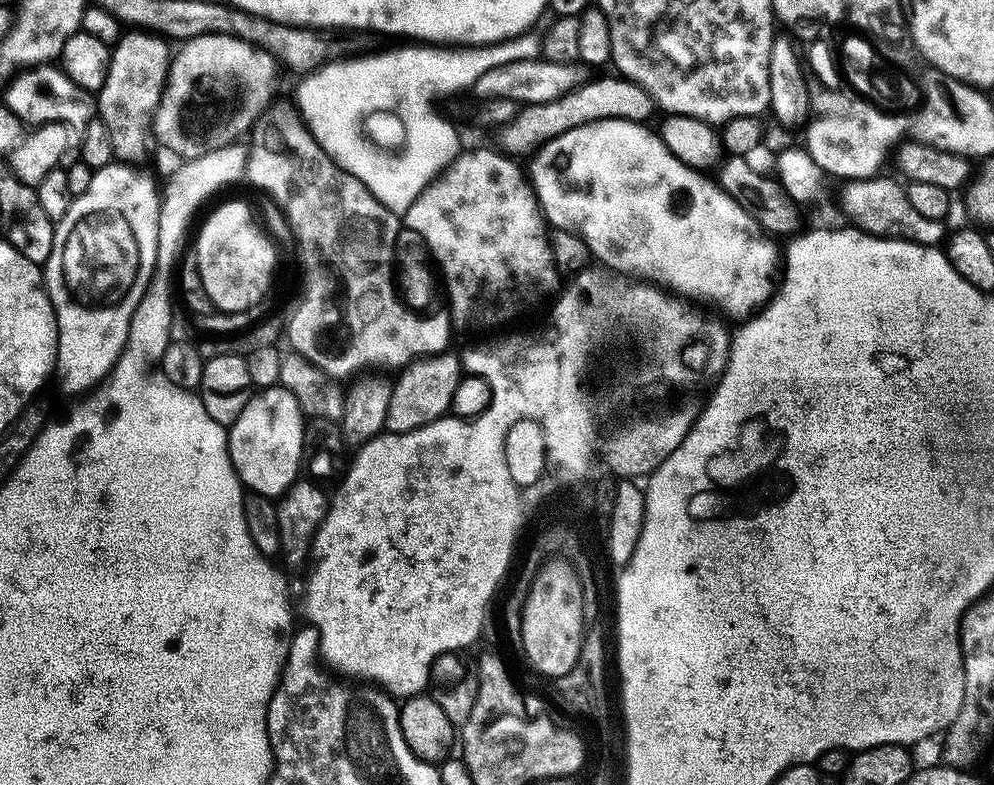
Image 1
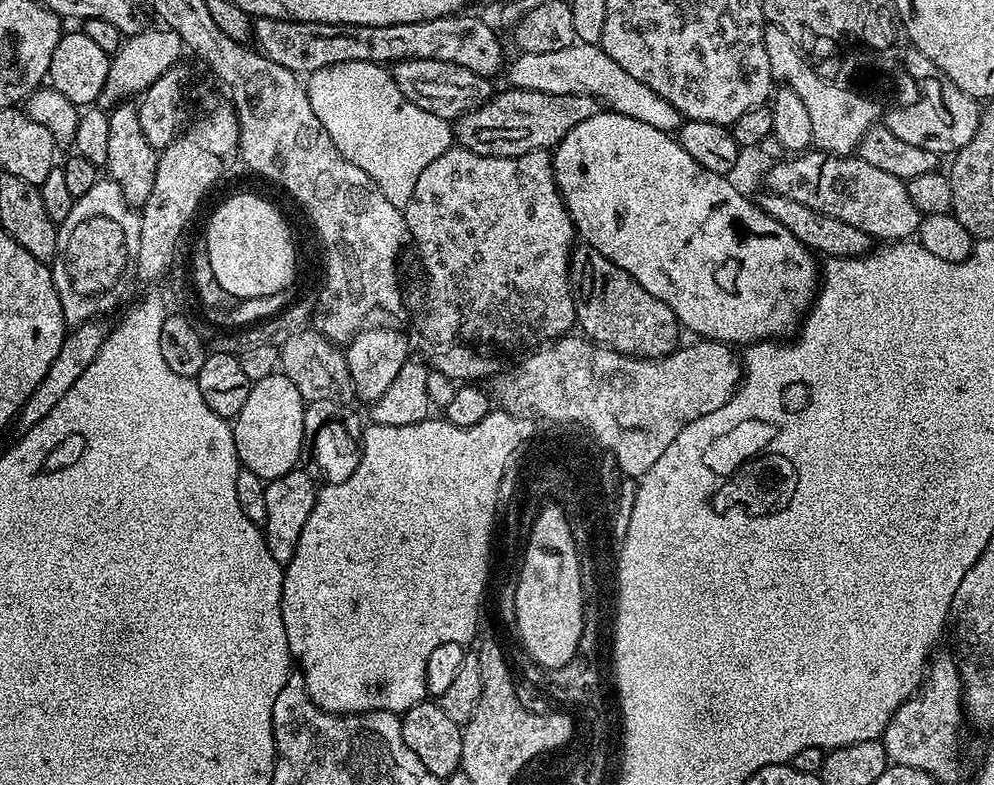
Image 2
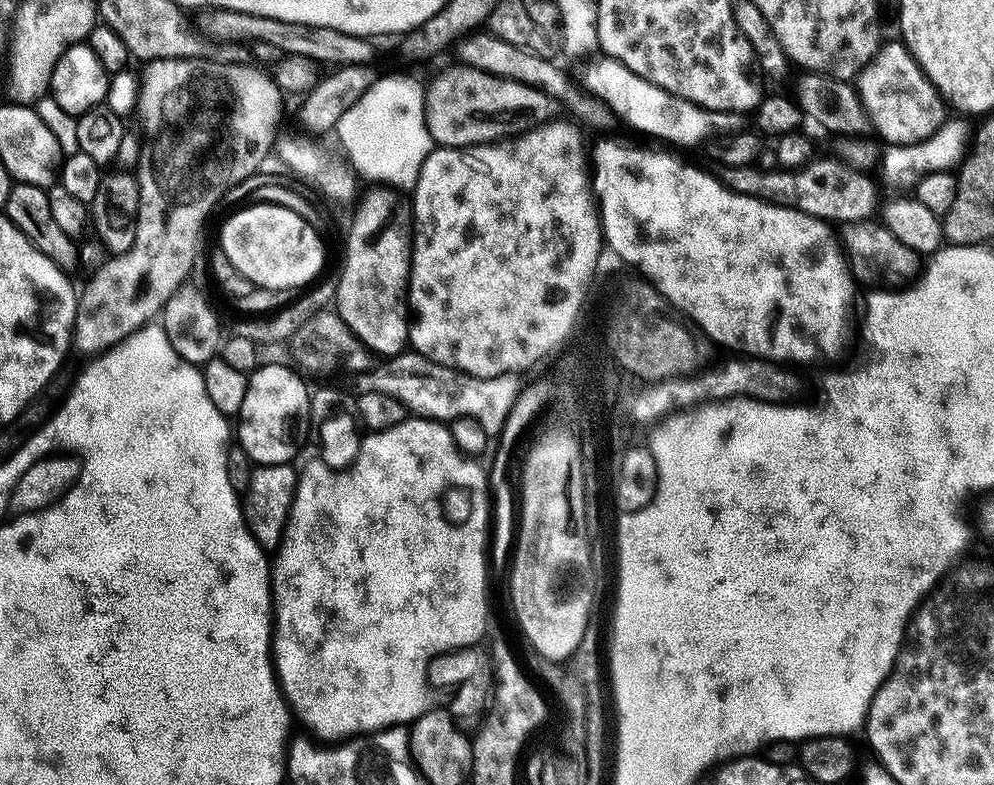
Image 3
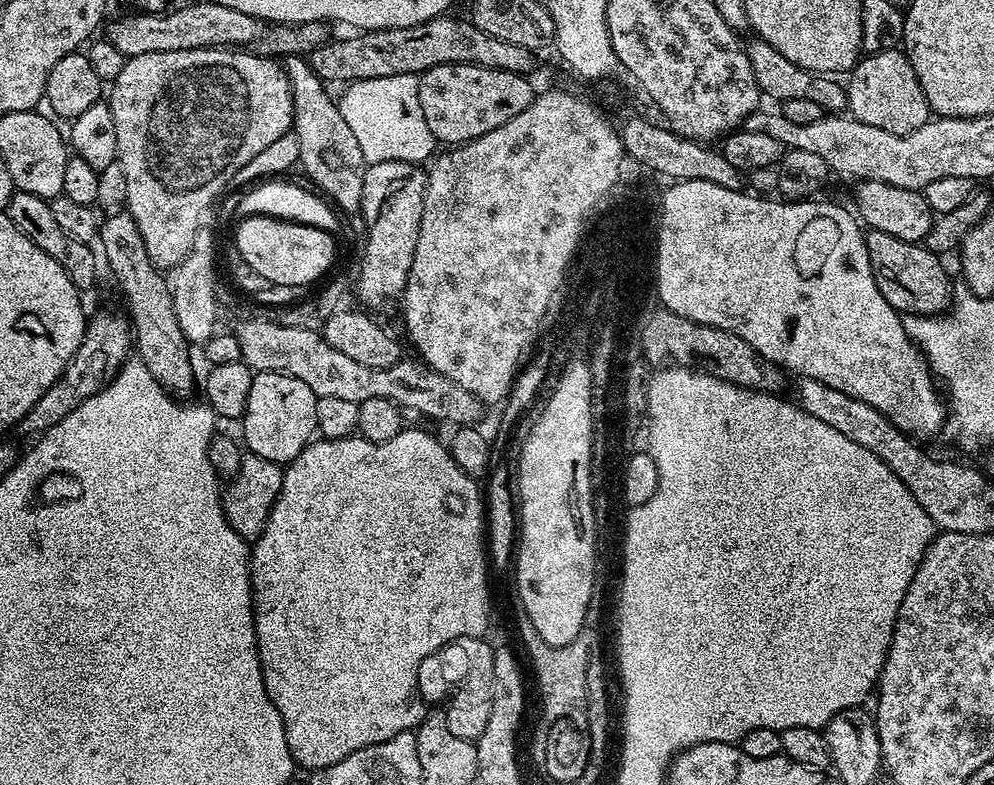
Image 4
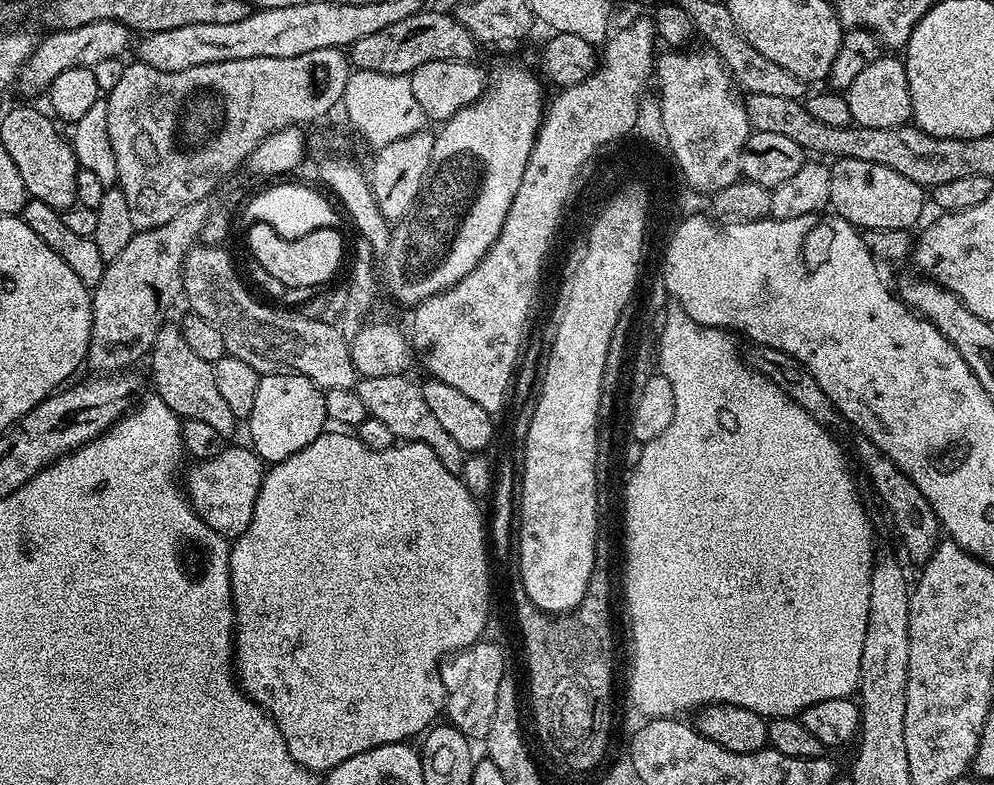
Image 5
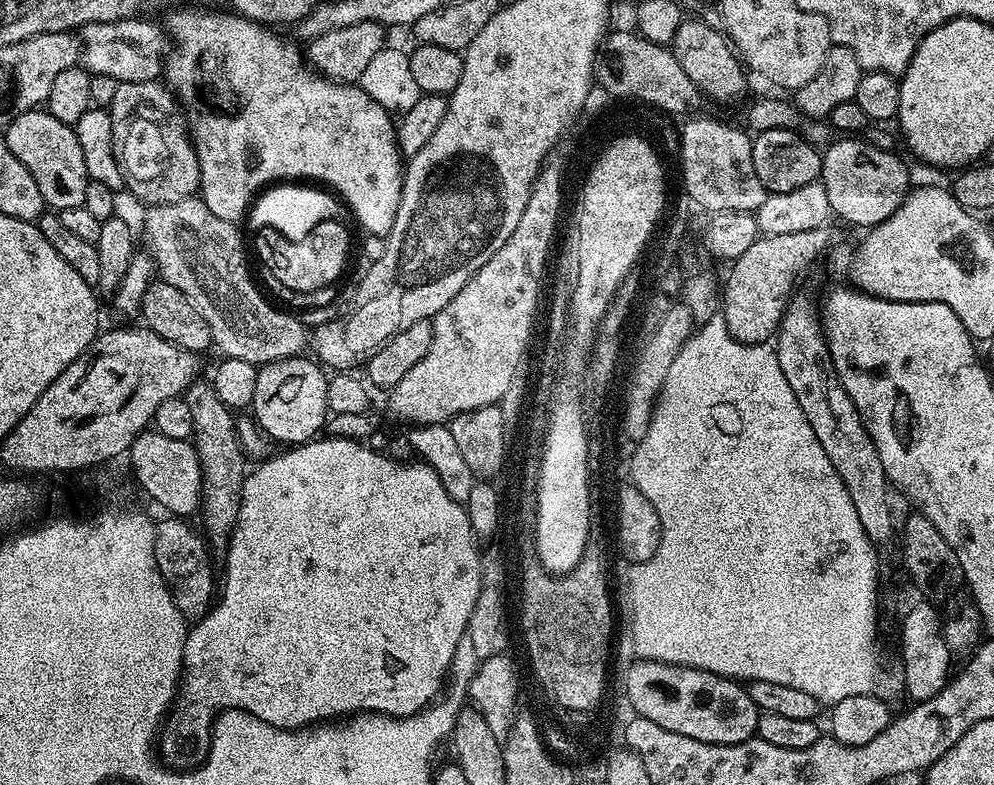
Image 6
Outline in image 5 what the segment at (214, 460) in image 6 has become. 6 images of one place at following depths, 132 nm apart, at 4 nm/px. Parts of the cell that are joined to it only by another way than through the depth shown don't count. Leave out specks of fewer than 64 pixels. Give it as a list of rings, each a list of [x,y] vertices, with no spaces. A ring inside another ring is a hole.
[[[166,322],[158,330],[150,353],[155,395],[160,396],[172,412],[183,414],[190,420],[207,422],[213,430],[218,430],[220,436],[231,437],[231,432],[238,427],[238,421],[234,414],[230,414],[228,404],[214,382],[212,365],[194,354],[190,342],[186,342],[183,327],[179,323],[172,323]]]

